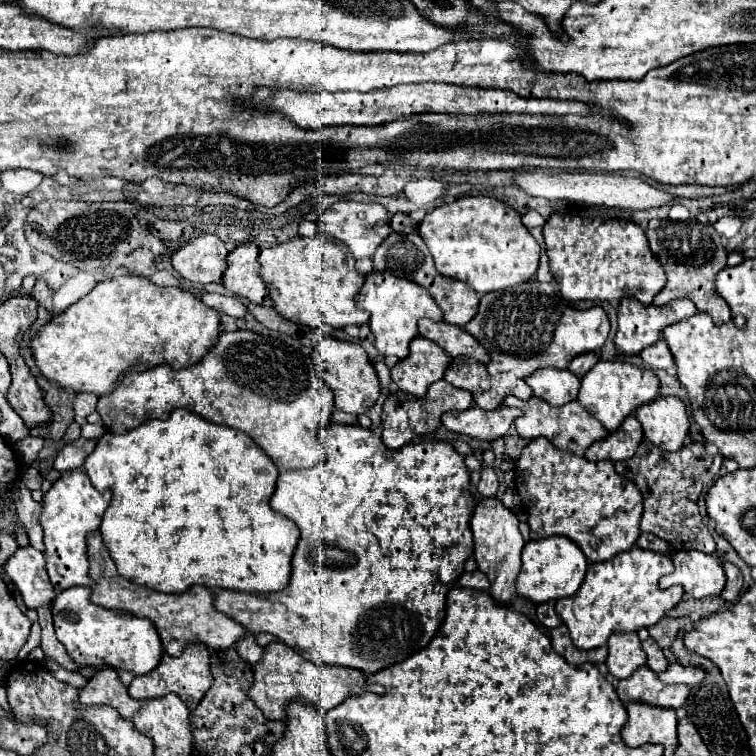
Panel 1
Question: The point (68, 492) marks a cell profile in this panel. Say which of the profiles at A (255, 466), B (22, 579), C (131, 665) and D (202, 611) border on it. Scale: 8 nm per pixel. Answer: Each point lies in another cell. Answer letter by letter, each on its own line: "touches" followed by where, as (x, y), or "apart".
A: touches (101, 491)
B: touches (48, 575)
C: touches (73, 585)
D: touches (87, 556)

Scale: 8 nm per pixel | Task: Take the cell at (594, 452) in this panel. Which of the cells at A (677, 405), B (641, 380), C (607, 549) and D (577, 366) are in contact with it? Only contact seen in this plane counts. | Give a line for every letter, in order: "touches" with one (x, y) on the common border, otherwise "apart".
A: touches (640, 424)
B: touches (620, 423)
C: touches (597, 460)
D: apart

